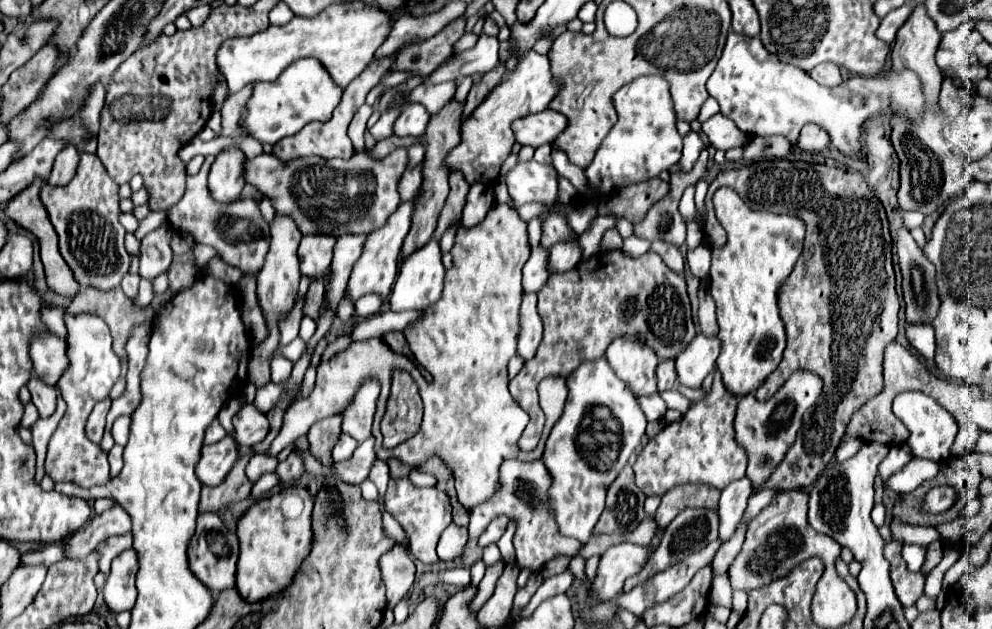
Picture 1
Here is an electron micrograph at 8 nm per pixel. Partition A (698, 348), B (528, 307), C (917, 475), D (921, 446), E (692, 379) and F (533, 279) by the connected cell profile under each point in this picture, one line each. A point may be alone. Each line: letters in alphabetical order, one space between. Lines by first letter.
A E
B
C
D
F

